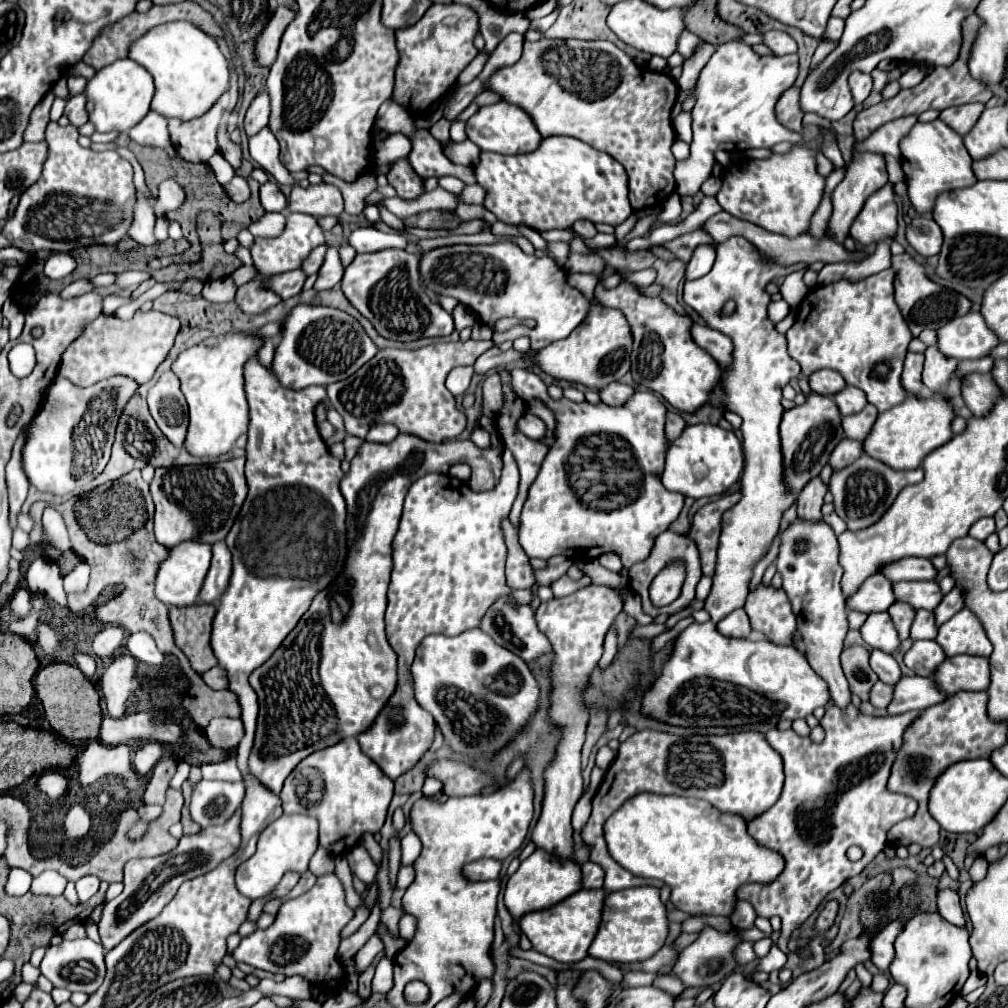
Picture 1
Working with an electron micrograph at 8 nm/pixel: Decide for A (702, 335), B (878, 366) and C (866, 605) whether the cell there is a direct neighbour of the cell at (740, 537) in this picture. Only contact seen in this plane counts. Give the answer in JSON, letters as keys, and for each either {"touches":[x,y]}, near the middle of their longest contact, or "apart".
{"A":{"touches":[731,342]},"B":{"touches":[791,356]},"C":"apart"}

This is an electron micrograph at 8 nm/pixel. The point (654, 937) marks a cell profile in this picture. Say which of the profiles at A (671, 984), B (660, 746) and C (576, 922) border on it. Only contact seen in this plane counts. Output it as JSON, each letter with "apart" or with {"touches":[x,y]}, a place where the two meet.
{"A":"apart","B":{"touches":[634,886]},"C":{"touches":[598,923]}}

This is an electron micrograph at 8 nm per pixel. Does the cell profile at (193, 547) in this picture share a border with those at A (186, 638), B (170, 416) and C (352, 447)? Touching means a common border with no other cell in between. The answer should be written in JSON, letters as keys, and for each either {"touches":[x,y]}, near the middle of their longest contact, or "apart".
{"A":{"touches":[183,605]},"B":"apart","C":"apart"}

